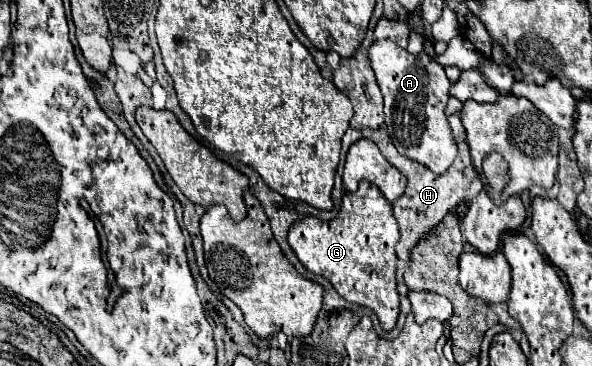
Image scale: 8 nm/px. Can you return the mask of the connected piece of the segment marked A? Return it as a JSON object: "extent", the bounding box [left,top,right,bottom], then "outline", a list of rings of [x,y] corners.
{"extent":[368,39,458,173],"outline":[[[390,39],[374,41],[368,55],[384,95],[384,115],[392,143],[404,157],[426,165],[434,173],[444,173],[458,155],[458,145],[444,113],[450,97],[444,67],[426,53],[412,55]]]}

